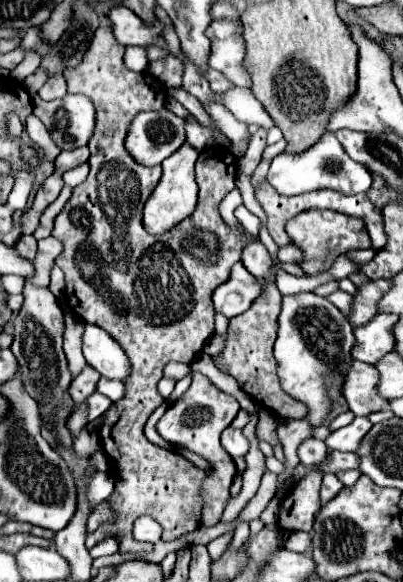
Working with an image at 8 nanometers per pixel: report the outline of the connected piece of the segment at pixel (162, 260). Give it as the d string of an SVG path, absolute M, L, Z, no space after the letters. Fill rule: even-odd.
M103 18L103 22L101 22L101 26L97 28L97 32L95 32L95 36L93 36L93 42L91 42L91 46L89 46L89 54L85 54L85 60L83 60L77 68L65 72L65 80L67 80L69 92L71 92L71 94L85 94L85 96L89 96L89 98L93 100L93 104L97 104L97 128L95 128L95 136L89 140L89 150L91 150L91 158L89 158L91 170L89 170L89 176L87 176L87 180L85 180L83 184L79 184L79 186L73 190L71 200L65 204L65 208L61 210L61 214L55 218L55 226L53 226L51 236L55 236L57 240L61 240L61 244L63 244L63 252L57 256L57 266L59 266L61 270L65 270L67 298L69 298L71 310L73 310L77 316L81 316L85 322L93 322L95 326L99 326L99 328L103 328L105 332L109 332L109 334L121 344L121 348L125 350L125 354L127 354L129 360L131 360L131 374L129 374L129 378L125 380L127 394L125 394L123 400L115 402L115 404L103 414L103 426L99 428L99 434L101 434L101 438L103 438L103 450L107 452L111 461L115 462L115 468L119 470L119 472L117 472L115 490L113 490L111 498L109 498L109 502L111 502L111 506L113 506L113 510L117 512L119 518L117 518L117 524L103 524L103 526L99 526L95 532L91 532L91 534L87 536L87 548L93 548L95 536L101 536L99 540L103 540L105 536L115 536L115 538L119 540L119 552L151 552L151 550L153 550L153 544L151 544L151 542L137 542L137 540L133 538L133 534L131 534L133 522L135 522L139 516L143 516L143 514L153 516L153 518L163 526L163 536L161 536L161 540L165 540L165 542L167 542L167 540L175 540L175 538L179 538L179 536L185 534L185 532L197 530L197 528L199 528L199 520L201 520L201 508L203 508L201 484L203 484L203 480L209 476L207 470L197 468L197 466L195 466L193 462L189 462L183 454L179 454L179 452L175 452L175 450L169 450L169 448L159 448L159 446L151 444L151 442L145 438L145 434L143 434L145 422L147 422L149 414L163 402L161 394L157 392L157 382L161 380L163 368L165 368L167 362L171 362L171 360L175 360L175 362L193 362L195 357L197 358L203 351L205 340L213 336L213 332L215 332L215 310L213 310L213 306L211 306L211 294L213 294L213 290L215 290L221 282L227 282L227 276L229 276L229 272L231 272L231 266L235 264L235 260L241 260L241 252L243 252L243 248L249 244L251 238L249 238L245 232L241 232L241 230L239 230L239 232L231 230L231 228L223 222L223 218L219 216L219 202L225 198L225 194L227 194L229 190L235 188L235 176L237 176L237 166L235 166L237 160L235 160L235 156L229 154L227 150L215 150L215 148L223 148L223 146L209 146L209 150L205 148L205 150L199 154L199 158L197 158L197 164L195 164L195 174L197 174L197 184L199 184L199 204L197 204L197 210L195 210L187 220L183 220L181 224L173 226L169 232L165 232L165 234L161 234L161 236L149 236L149 234L141 228L143 204L147 202L147 198L151 196L151 192L155 190L155 186L157 186L157 182L159 182L159 178L161 178L161 166L151 166L151 168L147 168L147 166L143 166L143 164L137 164L137 162L133 160L133 156L131 156L127 150L123 150L123 138L125 138L127 128L129 128L129 124L131 124L131 120L135 118L137 112L159 110L159 108L165 106L167 100L167 88L165 88L155 76L151 76L151 74L143 74L143 72L137 74L137 72L131 72L129 68L125 68L125 64L123 64L123 54L125 54L125 46L121 46L121 44L115 40L113 30L111 30L111 22L109 22L107 18Z

